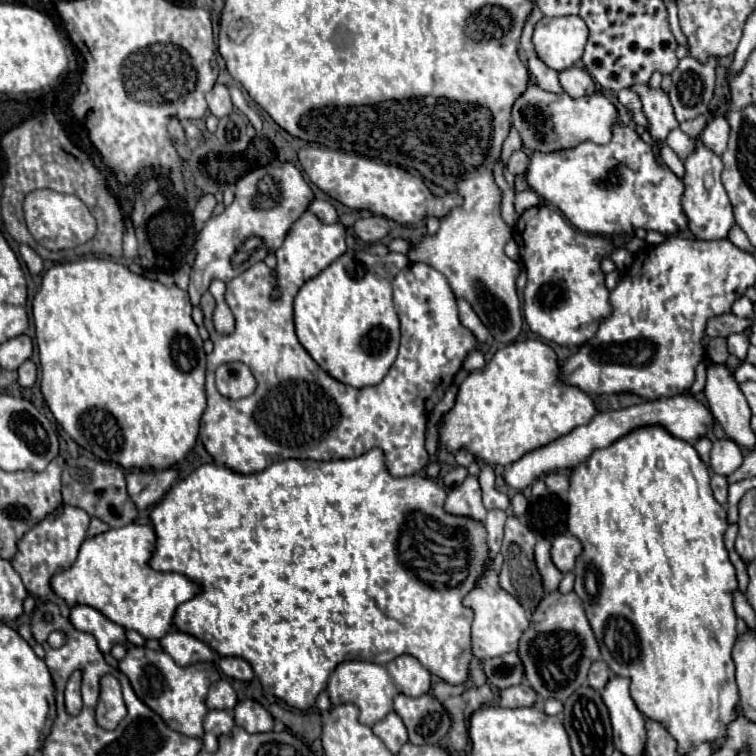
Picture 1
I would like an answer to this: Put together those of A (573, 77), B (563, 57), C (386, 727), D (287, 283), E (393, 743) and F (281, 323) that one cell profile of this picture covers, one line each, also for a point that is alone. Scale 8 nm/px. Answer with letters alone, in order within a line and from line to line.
A
B
C E
D F

